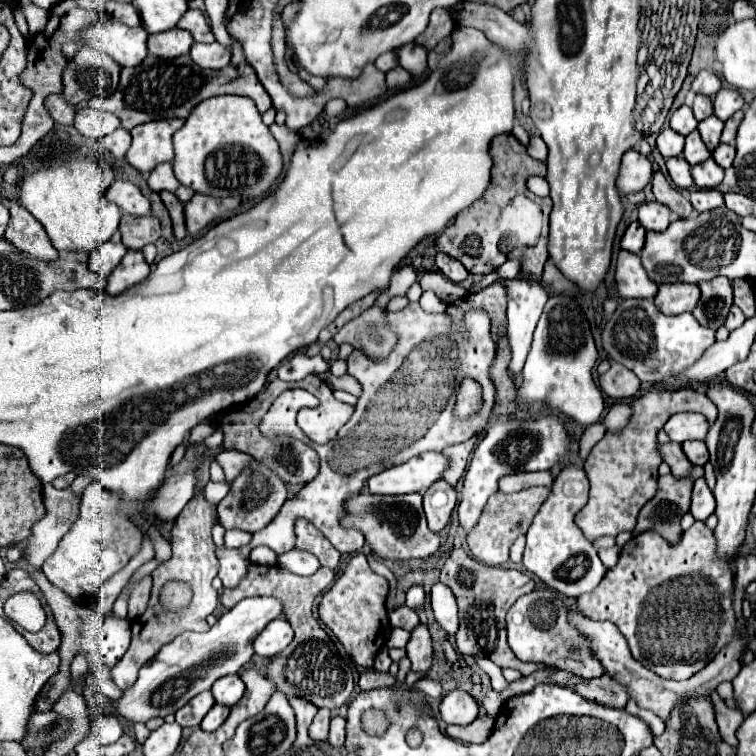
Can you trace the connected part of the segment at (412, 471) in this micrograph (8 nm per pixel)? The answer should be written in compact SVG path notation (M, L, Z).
M425 452L405 464L391 466L367 480L373 494L411 494L425 492L447 468L447 458L437 452Z

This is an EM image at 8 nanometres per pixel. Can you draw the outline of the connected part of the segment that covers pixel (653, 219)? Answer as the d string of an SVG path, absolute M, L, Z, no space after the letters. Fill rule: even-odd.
M645 202L637 210L639 210L639 222L649 232L663 232L673 220L673 214L669 212L669 208L665 208L659 202Z

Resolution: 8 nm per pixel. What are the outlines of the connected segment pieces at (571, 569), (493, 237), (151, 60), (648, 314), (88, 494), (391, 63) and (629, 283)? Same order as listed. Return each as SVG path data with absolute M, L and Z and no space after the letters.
M567 464L555 478L549 498L543 502L533 524L527 532L527 546L523 554L523 564L529 572L541 578L551 590L577 598L585 592L591 592L605 576L605 566L597 556L597 550L583 532L573 522L575 514L587 504L589 480L585 470L579 464Z
M501 134L495 136L491 146L489 146L489 154L493 158L493 168L491 168L491 184L485 190L485 194L475 200L469 208L461 210L455 218L455 222L451 226L447 226L439 236L435 236L435 250L437 252L445 252L457 260L461 260L461 264L471 272L471 274L489 274L493 270L497 270L505 260L511 258L519 259L523 263L521 274L527 276L541 276L543 272L543 264L549 256L547 250L548 232L549 232L549 216L552 208L550 197L534 200L543 210L543 230L537 244L529 246L524 252L517 252L517 248L501 248L501 234L497 228L497 220L501 216L501 210L505 208L505 204L509 204L509 200L513 200L513 196L517 194L529 194L525 182L529 176L543 176L545 174L545 164L537 162L533 158L529 158L525 146L513 136L513 134Z
M231 38L233 58L227 68L223 70L201 70L187 54L179 58L159 58L149 54L139 66L135 68L121 68L121 80L117 90L111 96L97 96L89 100L89 106L103 108L113 112L125 130L131 130L139 124L149 120L163 120L163 118L187 118L191 110L205 98L221 96L221 94L239 94L255 100L257 110L263 114L271 106L271 98L261 86L257 74L253 72L251 64L245 60L241 42Z
M619 300L617 310L603 326L601 342L609 358L635 372L641 382L657 384L699 360L715 342L715 330L701 326L691 312L665 316L655 308L653 300Z
M93 480L81 496L79 520L61 538L57 550L43 562L41 570L47 580L71 598L93 598L93 592L119 572L139 550L143 532L125 516L119 514L121 498L117 492L107 490L101 482Z
M387 52L383 54L381 58L375 60L375 66L381 70L381 72L389 72L391 68L395 68L399 62L397 62L397 54L395 52Z
M625 250L617 256L615 284L621 298L653 298L657 294L657 284L649 280L639 256Z

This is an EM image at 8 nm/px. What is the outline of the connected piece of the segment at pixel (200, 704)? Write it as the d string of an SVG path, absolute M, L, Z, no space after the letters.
M209 690L197 694L193 700L189 700L189 704L185 704L175 714L177 716L177 724L181 724L181 726L199 726L213 704L215 704L215 700L213 700L213 694Z

